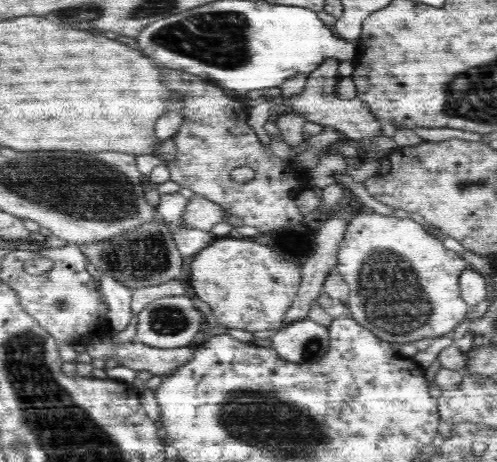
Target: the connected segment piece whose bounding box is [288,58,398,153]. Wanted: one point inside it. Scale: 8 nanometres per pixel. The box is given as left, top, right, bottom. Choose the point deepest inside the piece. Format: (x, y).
(319, 103)

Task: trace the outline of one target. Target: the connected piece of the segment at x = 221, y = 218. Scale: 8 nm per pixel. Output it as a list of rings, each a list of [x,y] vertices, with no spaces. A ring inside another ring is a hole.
[[[194,195],[188,200],[182,219],[187,228],[197,228],[202,231],[210,231],[214,224],[228,223],[224,209],[218,208],[218,205],[212,204],[199,195]]]

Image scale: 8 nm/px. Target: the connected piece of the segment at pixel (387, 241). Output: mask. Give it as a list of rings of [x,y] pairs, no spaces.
[[[363,209],[348,223],[335,269],[349,286],[350,317],[362,327],[370,329],[380,340],[390,344],[406,344],[421,338],[450,336],[456,326],[466,319],[469,307],[461,297],[459,276],[468,268],[461,254],[445,248],[442,240],[428,234],[422,224],[410,218],[380,216]]]

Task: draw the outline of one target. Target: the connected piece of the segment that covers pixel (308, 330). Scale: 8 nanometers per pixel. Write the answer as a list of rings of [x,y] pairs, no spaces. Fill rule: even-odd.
[[[304,318],[282,325],[272,336],[272,347],[282,360],[296,364],[318,362],[329,347],[329,329]]]

